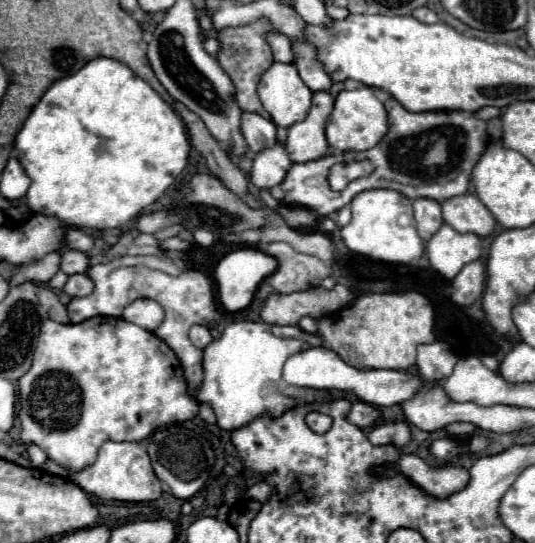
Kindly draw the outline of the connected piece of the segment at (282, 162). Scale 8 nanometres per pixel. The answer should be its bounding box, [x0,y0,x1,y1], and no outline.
[251,143,291,189]

